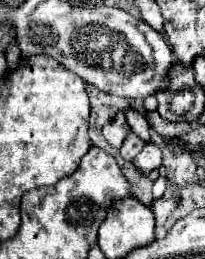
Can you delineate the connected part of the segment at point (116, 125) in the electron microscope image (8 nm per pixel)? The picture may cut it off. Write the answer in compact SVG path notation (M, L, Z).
M118 112L110 122L104 124L102 132L104 132L104 138L108 140L110 146L120 148L122 142L124 142L124 138L130 134L130 126L126 122L126 114L124 112Z

